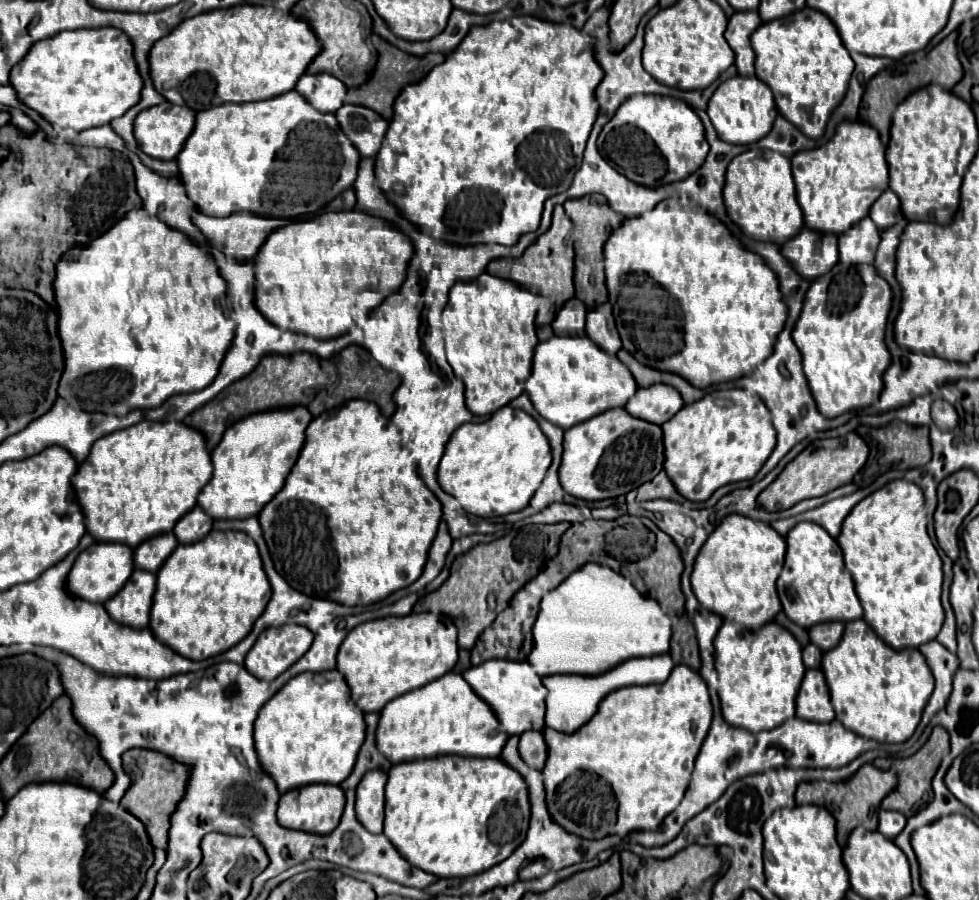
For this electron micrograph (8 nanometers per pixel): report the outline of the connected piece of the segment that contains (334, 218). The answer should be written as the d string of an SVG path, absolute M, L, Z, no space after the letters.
M358 210L350 212L324 212L308 222L294 222L278 228L260 246L254 258L254 304L258 312L272 320L274 326L308 334L318 340L330 340L346 334L350 326L368 316L380 300L396 292L406 278L406 266L412 258L412 242L388 222L368 216Z

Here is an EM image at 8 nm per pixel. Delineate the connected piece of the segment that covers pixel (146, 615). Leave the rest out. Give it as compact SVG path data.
M134 570L126 586L112 596L104 608L114 622L130 628L146 628L150 620L150 606L154 594L156 574Z

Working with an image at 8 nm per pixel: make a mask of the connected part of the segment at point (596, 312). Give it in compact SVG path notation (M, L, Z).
M606 302L586 314L586 336L604 352L616 354L620 350L620 336L616 332L612 306Z

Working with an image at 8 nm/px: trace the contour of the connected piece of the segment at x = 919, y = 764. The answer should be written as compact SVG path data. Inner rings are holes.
M934 726L934 730L932 730L928 742L926 742L914 756L906 758L906 760L900 760L900 762L896 764L896 766L898 766L898 788L896 788L890 796L884 798L882 808L884 808L884 810L898 810L898 812L902 812L902 814L908 816L908 818L914 816L916 810L926 808L926 806L932 802L932 798L934 798L934 792L932 792L932 778L934 778L934 774L938 772L940 762L942 762L942 758L944 758L948 752L950 752L950 736L948 736L948 732L946 732L942 726Z

